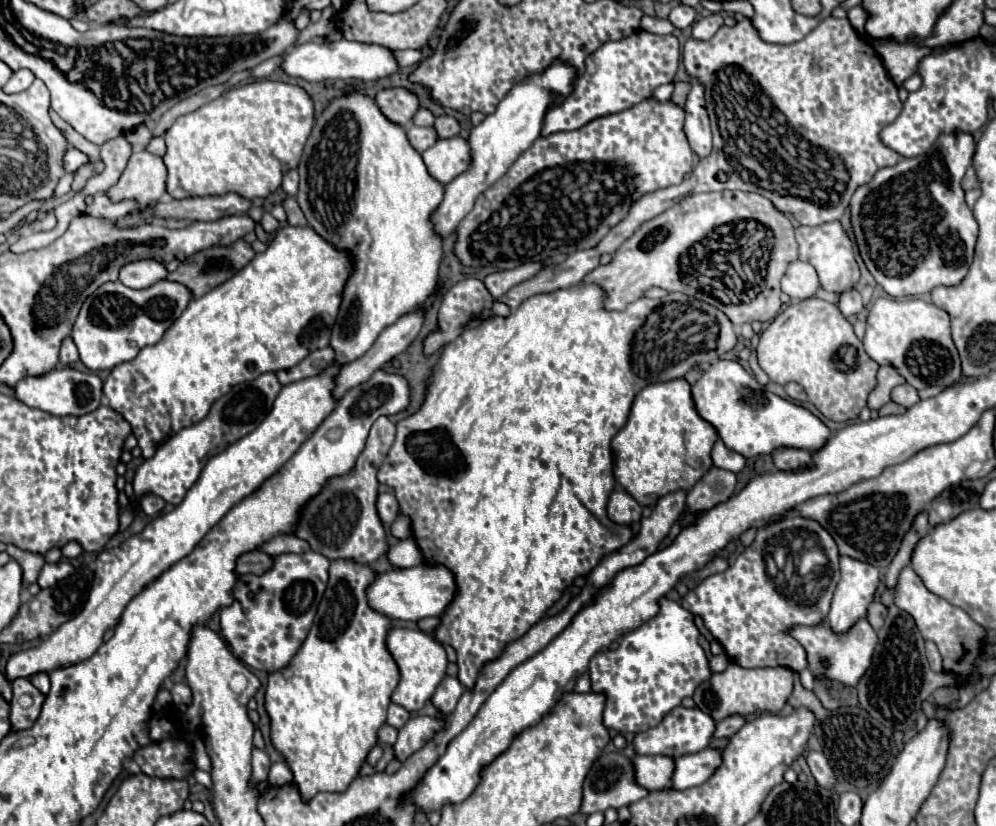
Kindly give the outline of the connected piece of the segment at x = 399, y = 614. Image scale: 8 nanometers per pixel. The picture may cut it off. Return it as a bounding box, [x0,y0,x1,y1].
[368,564,456,622]

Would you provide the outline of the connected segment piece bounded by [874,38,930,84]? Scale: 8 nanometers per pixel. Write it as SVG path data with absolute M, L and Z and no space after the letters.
M874 40L874 48L880 54L886 70L890 72L890 78L896 84L902 84L906 78L910 78L916 68L918 62L930 54L930 48L920 48L914 44L906 44L902 42L902 46L896 44L896 40Z

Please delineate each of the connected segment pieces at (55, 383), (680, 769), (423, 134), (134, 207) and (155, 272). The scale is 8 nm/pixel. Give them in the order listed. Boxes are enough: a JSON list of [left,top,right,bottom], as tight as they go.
[[16,368,102,416],[672,748,722,790],[408,126,438,152],[86,194,138,220],[120,260,166,288]]

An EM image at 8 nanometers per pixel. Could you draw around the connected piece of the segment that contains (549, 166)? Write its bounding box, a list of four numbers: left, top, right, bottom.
[454,98,694,270]

